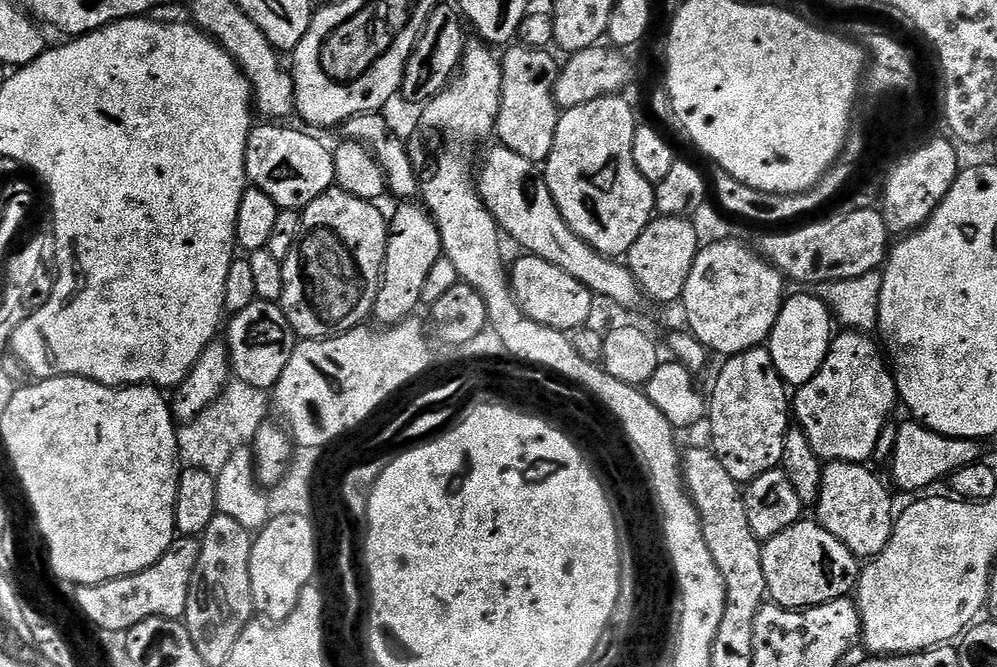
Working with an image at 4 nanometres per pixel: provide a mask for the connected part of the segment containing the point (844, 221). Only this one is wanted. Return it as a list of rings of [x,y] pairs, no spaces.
[[[853,207],[841,216],[828,216],[825,220],[816,220],[813,224],[804,224],[801,228],[792,228],[789,232],[776,232],[773,236],[764,236],[758,245],[758,251],[768,263],[773,264],[789,281],[797,280],[800,286],[819,286],[833,280],[858,278],[862,274],[877,271],[887,261],[890,251],[890,233],[884,221],[883,211],[875,207],[860,209]]]

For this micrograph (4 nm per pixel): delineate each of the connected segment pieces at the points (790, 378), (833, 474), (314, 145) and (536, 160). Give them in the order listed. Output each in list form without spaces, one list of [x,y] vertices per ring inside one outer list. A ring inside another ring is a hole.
[[[800,290],[797,296],[789,295],[785,299],[772,327],[772,333],[766,341],[768,353],[770,358],[774,358],[778,374],[784,379],[785,385],[793,389],[802,387],[806,382],[810,382],[810,378],[814,378],[814,374],[818,374],[834,339],[834,317],[831,308],[819,295],[812,293],[811,296],[808,292],[811,291]]]
[[[833,460],[824,464],[818,502],[814,506],[815,519],[830,530],[838,542],[842,542],[858,558],[871,558],[890,542],[894,511],[892,500],[884,484],[864,464],[851,464]]]
[[[260,123],[248,135],[246,170],[251,187],[270,194],[270,198],[282,210],[303,210],[336,184],[331,147],[327,148],[322,141],[296,128],[283,128],[280,125],[283,123]]]
[[[519,46],[509,47],[508,53],[500,60],[502,70],[502,98],[500,113],[496,119],[495,135],[505,148],[522,154],[531,164],[543,165],[550,150],[554,150],[554,134],[558,109],[552,98],[552,87],[556,85],[556,75],[561,65],[551,56],[551,51],[543,48]]]

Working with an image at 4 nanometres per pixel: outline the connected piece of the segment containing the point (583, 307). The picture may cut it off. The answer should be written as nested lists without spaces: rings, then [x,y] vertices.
[[[531,254],[521,255],[521,260],[510,268],[510,283],[516,302],[529,320],[565,334],[585,327],[592,316],[594,293],[578,278],[570,278],[566,270]]]

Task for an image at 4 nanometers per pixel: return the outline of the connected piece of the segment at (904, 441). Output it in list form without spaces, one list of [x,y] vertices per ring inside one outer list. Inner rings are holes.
[[[901,423],[898,427],[898,442],[894,442],[890,461],[892,480],[904,492],[923,493],[928,490],[923,488],[928,488],[939,480],[947,481],[958,470],[975,464],[981,459],[981,445],[977,441],[943,436],[937,432],[931,432],[924,424],[907,423]]]

